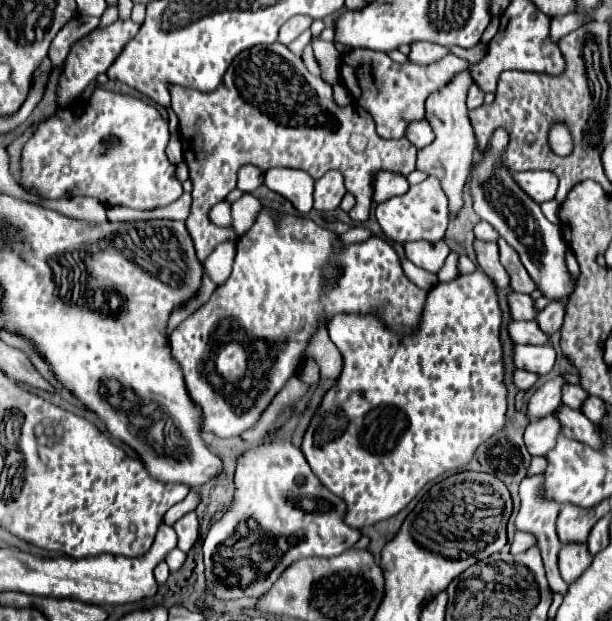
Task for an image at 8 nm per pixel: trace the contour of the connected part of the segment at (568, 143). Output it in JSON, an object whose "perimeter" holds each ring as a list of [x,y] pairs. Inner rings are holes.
{"perimeter":[[[554,123],[550,127],[548,145],[560,157],[566,157],[566,155],[572,153],[572,135],[570,135],[570,131],[568,131],[568,127],[564,123]]]}

